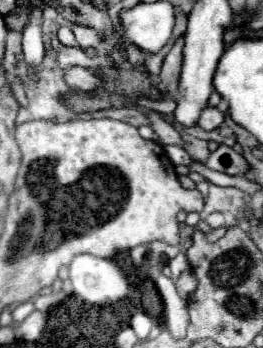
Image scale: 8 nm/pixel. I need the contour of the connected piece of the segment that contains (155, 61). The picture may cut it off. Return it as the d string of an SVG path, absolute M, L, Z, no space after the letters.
M171 44L165 46L165 48L161 48L157 54L143 54L143 58L145 58L145 62L143 62L145 64L145 70L151 72L151 74L159 74L159 68L161 68L163 58L167 56L169 48L171 48Z

